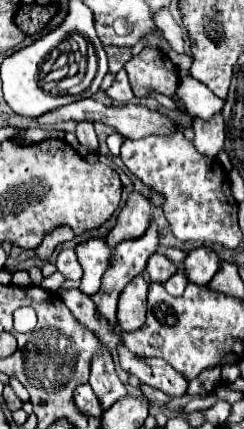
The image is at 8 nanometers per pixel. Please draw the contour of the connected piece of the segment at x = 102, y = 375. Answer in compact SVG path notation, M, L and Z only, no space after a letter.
M101 346L101 352L93 354L93 358L91 358L89 384L91 384L93 392L97 394L97 398L101 400L103 410L113 406L113 402L117 402L119 398L123 398L127 394L127 388L123 386L123 382L119 380L117 372L115 372L115 364L113 364L113 358L111 358L111 352L107 346Z

